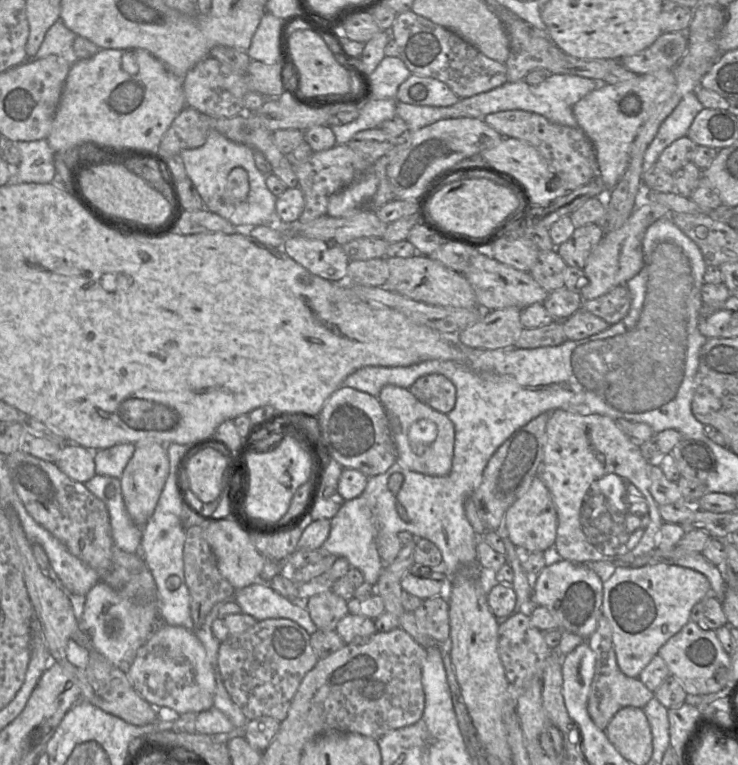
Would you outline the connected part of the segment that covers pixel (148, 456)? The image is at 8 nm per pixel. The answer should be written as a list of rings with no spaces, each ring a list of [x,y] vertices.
[[[159,443],[134,444],[135,451],[120,477],[122,496],[127,512],[138,527],[151,517],[169,474],[166,445]]]

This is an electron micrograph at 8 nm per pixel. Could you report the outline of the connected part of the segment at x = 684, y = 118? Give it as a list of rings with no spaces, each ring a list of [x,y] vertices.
[[[696,93],[686,94],[673,112],[663,121],[653,141],[647,147],[642,172],[651,169],[660,154],[674,141],[687,135],[697,114],[704,109]]]

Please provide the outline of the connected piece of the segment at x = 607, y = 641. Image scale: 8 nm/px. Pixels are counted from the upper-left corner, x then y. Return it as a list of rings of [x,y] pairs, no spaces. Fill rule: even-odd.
[[[603,614],[598,619],[596,630],[585,641],[595,654],[595,674],[591,683],[587,710],[596,726],[605,731],[620,709],[627,706],[643,708],[654,697],[654,692],[649,690],[639,678],[628,677],[620,670],[612,642],[611,625]]]

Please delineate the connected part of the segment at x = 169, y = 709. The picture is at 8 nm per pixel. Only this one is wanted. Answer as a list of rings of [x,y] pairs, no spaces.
[[[159,618],[159,624],[156,626],[154,632],[148,638],[146,643],[136,653],[136,656],[134,657],[133,661],[131,662],[128,668],[127,675],[134,690],[140,695],[140,697],[146,700],[150,705],[152,705],[157,710],[164,710],[165,712],[168,713],[168,715],[180,715],[189,712],[201,712],[213,707],[216,688],[213,668],[207,658],[206,651],[202,643],[199,641],[194,631],[188,630],[182,626],[172,626],[166,624],[162,622],[161,619]]]

